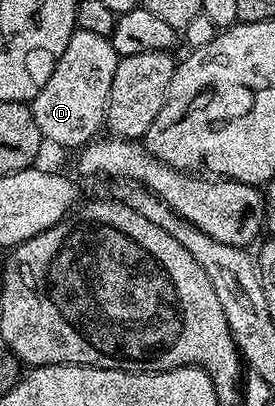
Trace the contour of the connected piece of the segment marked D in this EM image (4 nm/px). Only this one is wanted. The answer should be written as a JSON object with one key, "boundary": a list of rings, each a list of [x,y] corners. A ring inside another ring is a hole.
{"boundary":[[[75,31],[70,42],[66,42],[66,50],[62,50],[62,58],[54,66],[54,74],[42,86],[40,93],[32,99],[30,107],[34,114],[34,122],[38,122],[38,130],[45,141],[57,144],[60,148],[79,150],[85,144],[97,139],[99,128],[103,129],[108,115],[108,95],[114,82],[117,54],[111,39],[89,32]]]}

